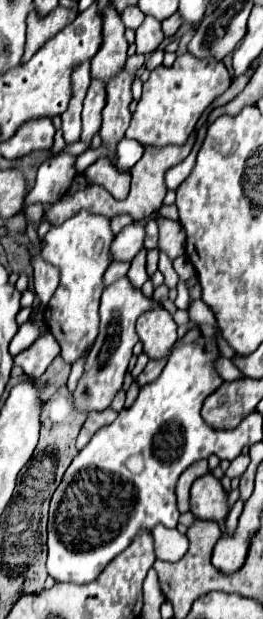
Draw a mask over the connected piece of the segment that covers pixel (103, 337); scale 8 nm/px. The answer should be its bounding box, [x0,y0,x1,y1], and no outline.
[73,249,153,413]

